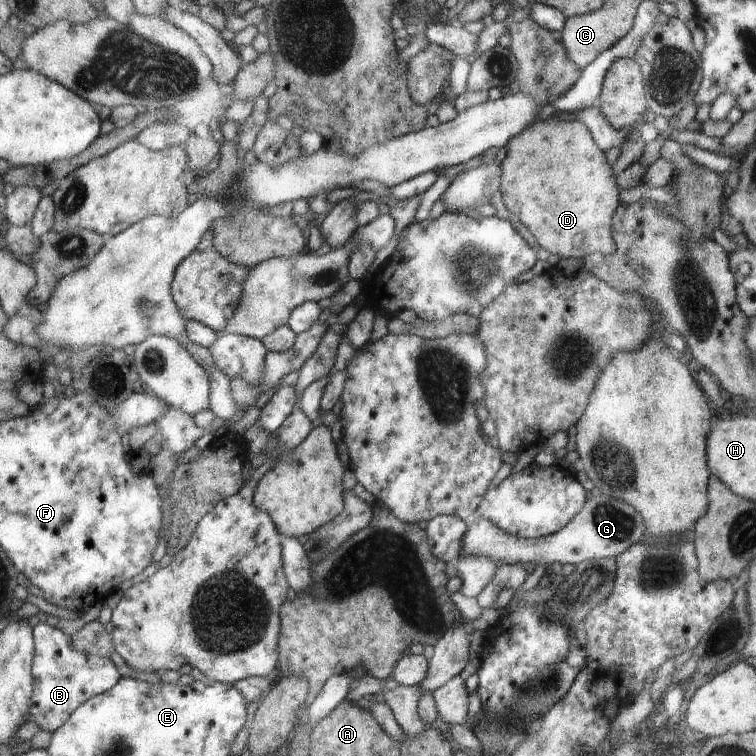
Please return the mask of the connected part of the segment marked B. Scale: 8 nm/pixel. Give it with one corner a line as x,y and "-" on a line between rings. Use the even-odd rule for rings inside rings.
36,621
34,640
37,654
34,656
32,673
34,692
31,697
31,718
42,730
54,732
66,723
73,712
86,700
96,698
112,690
121,680
114,663
96,655
87,655
73,647
72,637
57,627

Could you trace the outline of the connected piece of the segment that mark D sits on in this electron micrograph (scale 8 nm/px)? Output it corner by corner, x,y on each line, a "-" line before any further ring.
557,115
532,126
534,128
526,128
516,138
509,140
498,162
499,193
506,208
513,218
520,220
534,234
540,248
546,248
546,254
558,254
561,258
584,258
593,252
605,256
614,254
617,245
613,234
610,234
613,232
610,230
610,220
620,204
620,190
604,152
592,140
590,128
582,121
560,120

